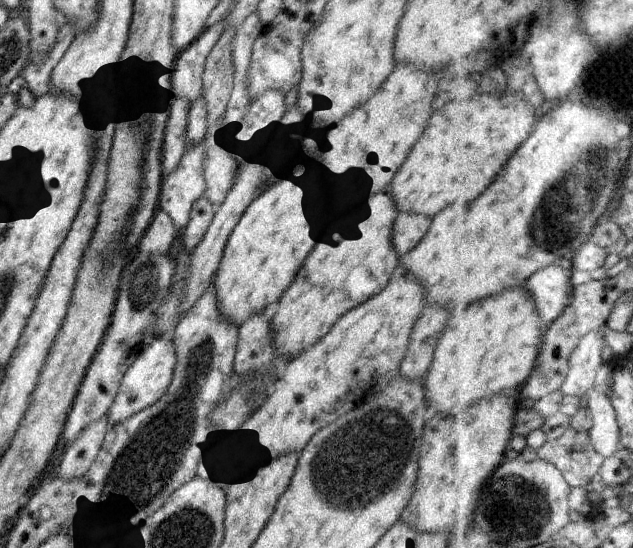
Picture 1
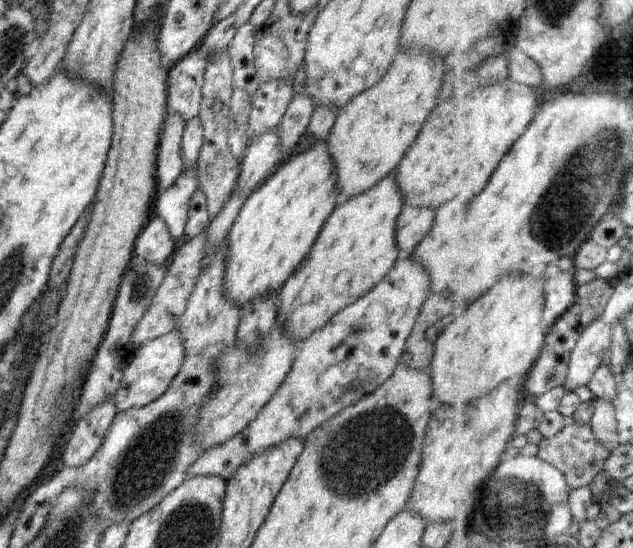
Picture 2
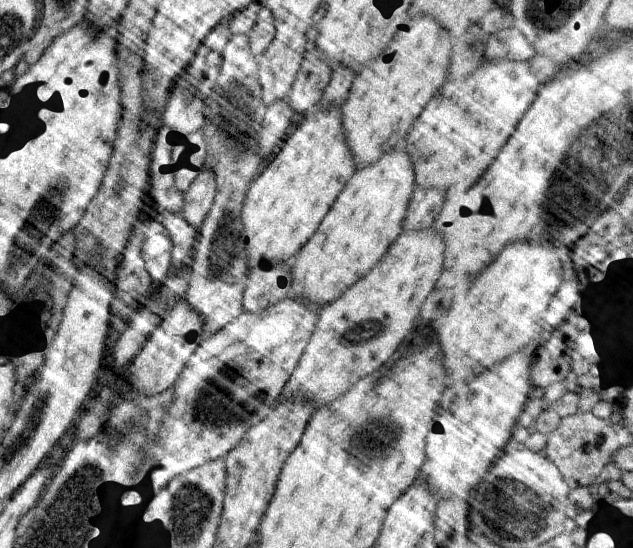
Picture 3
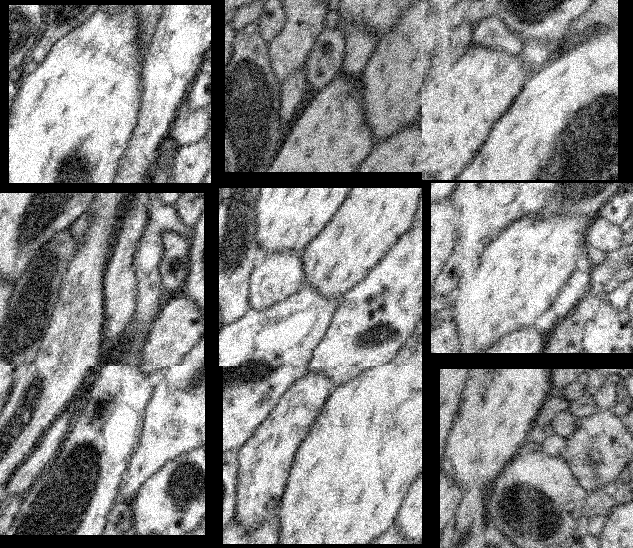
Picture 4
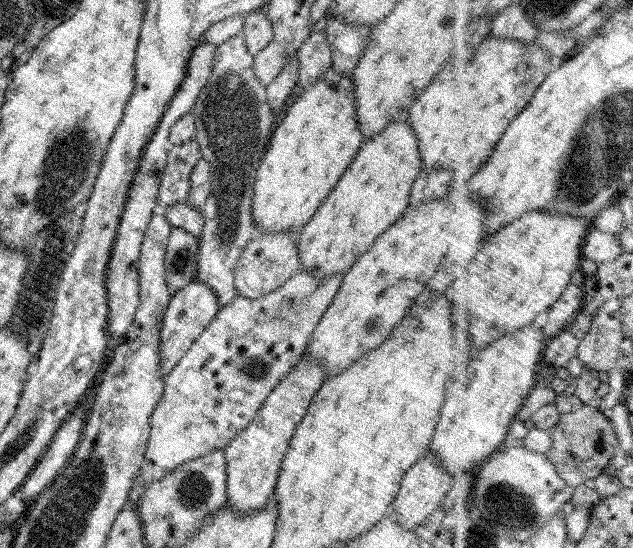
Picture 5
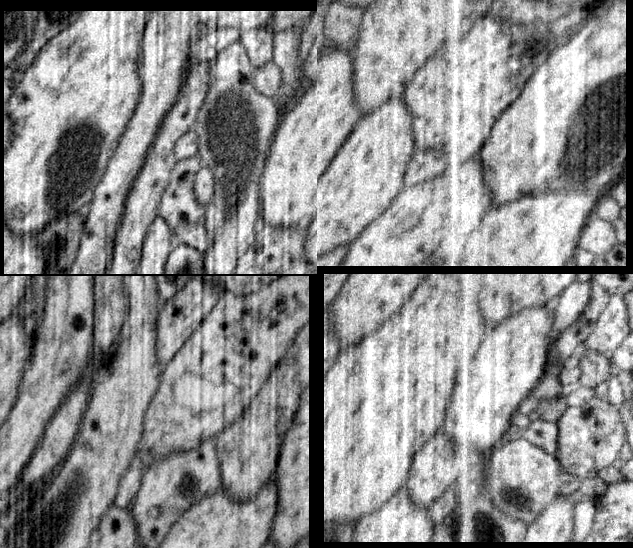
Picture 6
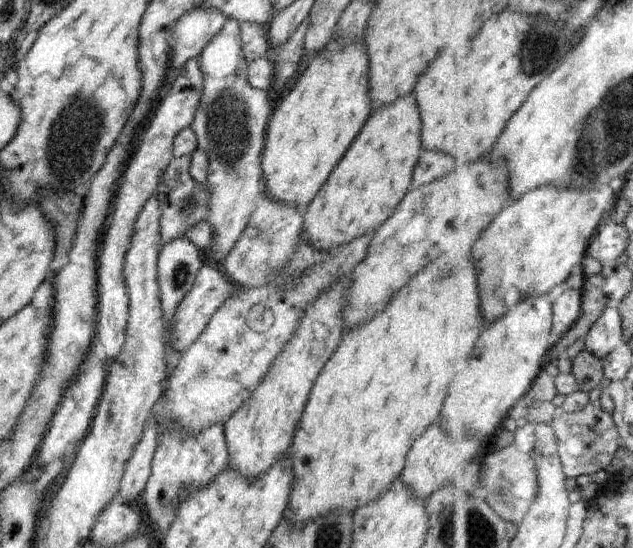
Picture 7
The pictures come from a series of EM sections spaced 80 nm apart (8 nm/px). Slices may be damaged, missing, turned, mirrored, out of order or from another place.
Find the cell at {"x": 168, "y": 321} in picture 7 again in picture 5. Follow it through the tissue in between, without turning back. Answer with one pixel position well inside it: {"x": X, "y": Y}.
{"x": 182, "y": 251}

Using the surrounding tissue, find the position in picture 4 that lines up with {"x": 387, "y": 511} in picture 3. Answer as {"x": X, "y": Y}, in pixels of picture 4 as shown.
{"x": 398, "y": 507}

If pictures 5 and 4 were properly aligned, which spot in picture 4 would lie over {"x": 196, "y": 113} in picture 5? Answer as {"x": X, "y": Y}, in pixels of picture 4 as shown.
{"x": 205, "y": 117}

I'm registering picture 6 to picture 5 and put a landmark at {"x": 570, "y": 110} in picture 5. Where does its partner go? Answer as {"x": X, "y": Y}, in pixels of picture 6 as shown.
{"x": 563, "y": 101}

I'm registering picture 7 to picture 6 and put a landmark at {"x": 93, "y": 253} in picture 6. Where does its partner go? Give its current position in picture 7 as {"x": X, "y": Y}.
{"x": 90, "y": 242}

